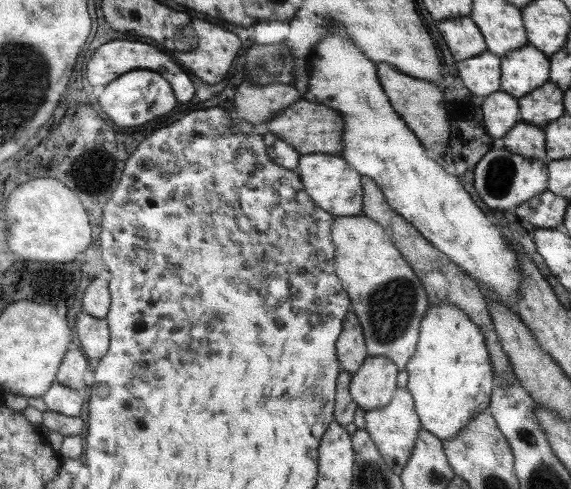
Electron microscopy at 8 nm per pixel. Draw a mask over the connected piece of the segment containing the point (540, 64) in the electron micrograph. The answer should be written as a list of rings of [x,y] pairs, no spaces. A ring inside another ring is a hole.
[[[528,43],[502,57],[501,90],[520,99],[550,82],[550,57]]]

